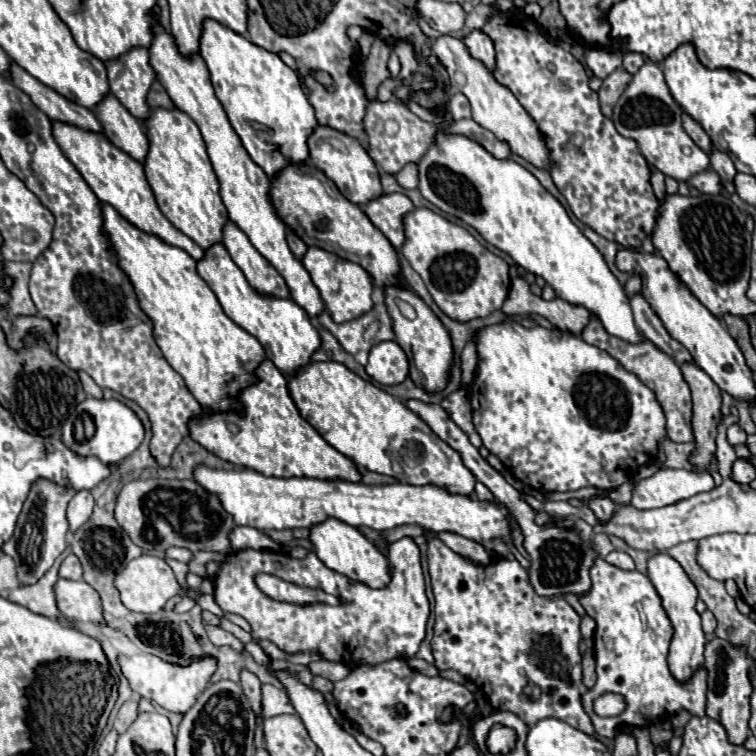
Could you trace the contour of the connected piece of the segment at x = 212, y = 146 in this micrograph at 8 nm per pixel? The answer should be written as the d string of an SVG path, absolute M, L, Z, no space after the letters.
M155 6L151 12L151 18L155 20L155 24L153 24L153 44L149 46L149 64L151 64L157 80L167 90L173 104L179 110L187 112L199 126L201 136L207 144L209 160L211 160L213 170L219 180L219 194L227 208L229 218L247 234L251 244L285 278L285 282L291 290L291 298L301 308L305 308L309 316L317 316L323 310L323 300L321 300L315 284L311 282L309 272L291 254L291 250L287 246L285 224L277 218L275 208L269 200L269 176L265 176L265 172L261 172L261 168L257 168L257 164L253 164L253 160L249 160L249 154L245 152L245 148L241 148L241 140L237 140L233 126L229 124L229 118L225 116L225 110L213 92L209 72L207 72L203 58L199 54L189 54L189 56L181 54L175 44L175 38L159 22L159 14L161 14L161 8Z

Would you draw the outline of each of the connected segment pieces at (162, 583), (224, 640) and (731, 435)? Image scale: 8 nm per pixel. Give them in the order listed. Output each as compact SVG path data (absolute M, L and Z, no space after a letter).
M141 554L139 558L131 560L125 570L121 574L117 574L115 578L115 586L121 594L121 602L133 610L133 612L143 612L143 614L149 614L149 612L159 612L165 602L169 598L173 598L175 594L181 594L181 586L177 584L175 580L175 574L173 570L169 568L169 564L159 558L159 556L149 556L149 554Z
M205 622L205 630L207 630L207 636L209 636L209 640L213 642L213 644L217 644L217 646L231 646L233 650L237 650L237 652L243 652L243 644L231 634L231 632L227 632L227 630L223 630L221 626L211 626L211 624L207 624Z
M733 424L733 426L727 428L727 440L729 440L729 444L733 444L733 446L745 444L745 442L747 442L747 434L745 434L745 430L743 430L741 426Z

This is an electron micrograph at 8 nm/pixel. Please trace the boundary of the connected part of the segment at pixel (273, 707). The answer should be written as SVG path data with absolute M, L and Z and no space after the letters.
M263 684L263 718L277 714L293 714L293 704L283 690L273 684Z

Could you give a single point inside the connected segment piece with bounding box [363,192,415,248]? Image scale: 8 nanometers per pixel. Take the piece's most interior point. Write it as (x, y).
(386, 212)

